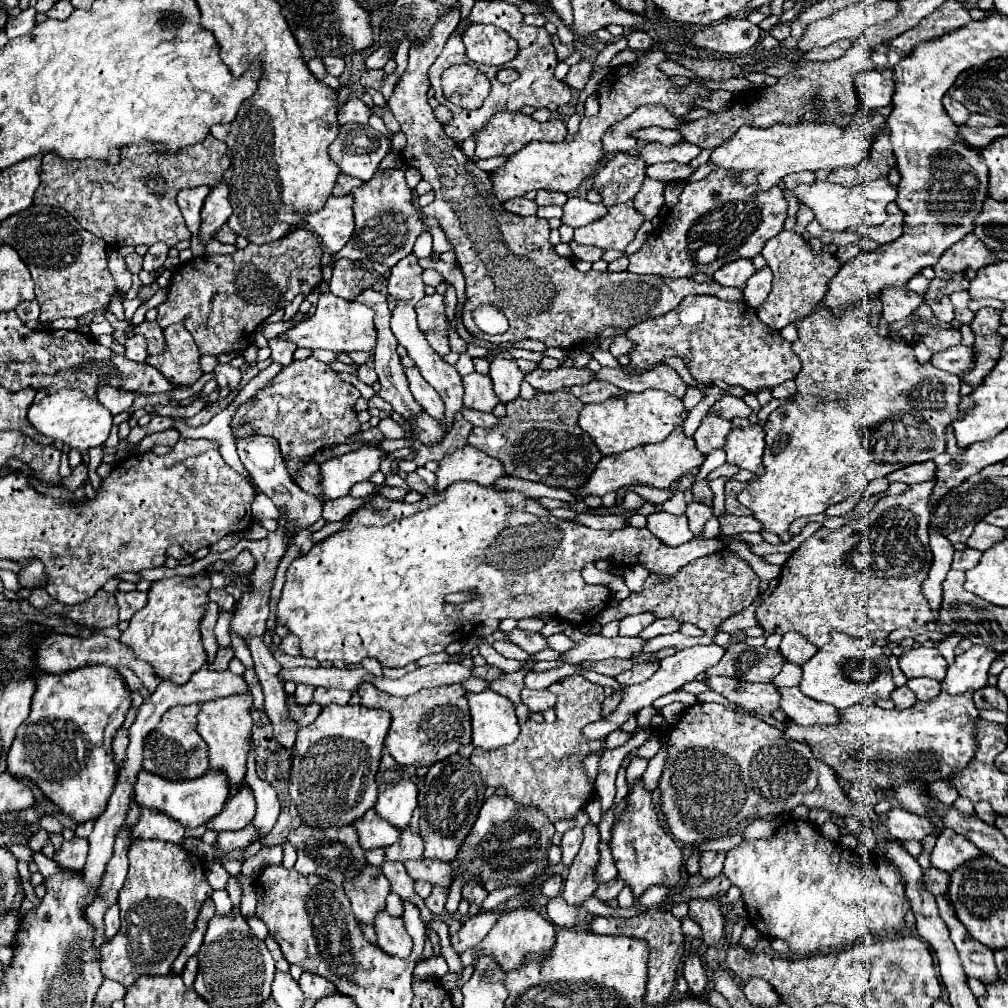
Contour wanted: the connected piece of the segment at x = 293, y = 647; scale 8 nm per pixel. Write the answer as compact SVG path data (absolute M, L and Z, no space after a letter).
M288 633L288 635L282 639L282 643L280 643L280 649L282 649L286 655L300 655L298 643L300 643L298 635L294 635L294 633Z

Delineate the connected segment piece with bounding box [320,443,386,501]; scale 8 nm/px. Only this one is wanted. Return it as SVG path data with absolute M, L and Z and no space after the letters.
M362 443L360 449L322 463L322 499L330 501L348 495L354 483L366 481L380 469L384 455L386 451L378 443Z

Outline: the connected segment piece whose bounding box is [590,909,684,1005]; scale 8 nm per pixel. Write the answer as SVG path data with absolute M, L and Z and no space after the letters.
M648 909L640 915L620 919L620 917L594 917L590 931L594 935L626 935L634 939L644 939L650 949L648 957L648 991L644 997L646 1005L662 1005L670 999L672 989L676 985L676 971L680 967L680 961L684 957L684 933L682 923L678 917L674 917L670 911L662 909Z

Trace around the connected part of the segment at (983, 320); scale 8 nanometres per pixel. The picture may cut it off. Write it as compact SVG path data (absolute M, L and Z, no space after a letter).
M988 307L986 309L980 309L976 313L974 321L970 323L970 327L976 333L974 351L976 351L978 357L976 357L974 369L962 381L968 383L970 387L976 387L992 371L992 367L996 365L996 361L1000 357L1000 351L1002 351L1002 335L998 333L998 327L1000 327L1000 311L988 309Z

